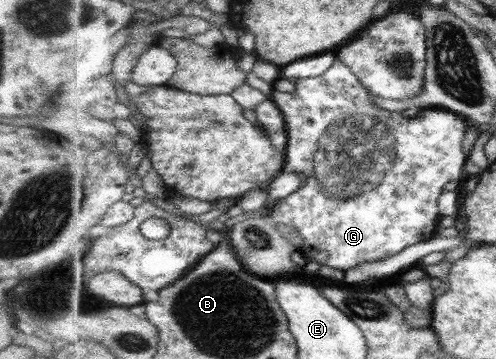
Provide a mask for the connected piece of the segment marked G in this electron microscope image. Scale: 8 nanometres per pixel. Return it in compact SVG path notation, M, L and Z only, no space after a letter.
M336 60L322 76L316 78L297 79L295 82L295 91L293 93L280 92L276 89L272 90L269 98L272 99L278 108L282 111L286 123L286 147L284 154L286 155L286 166L284 170L291 171L292 174L303 175L303 185L290 197L286 197L279 202L276 210L268 212L269 219L276 223L282 223L292 226L302 236L303 243L299 251L306 254L310 260L316 260L324 266L330 266L337 270L348 272L360 264L368 264L368 262L378 262L386 260L396 254L400 254L402 250L408 249L408 246L417 242L426 242L436 237L436 230L439 228L439 222L442 215L440 214L439 198L446 190L448 182L457 182L464 174L465 164L468 162L468 155L464 152L464 138L466 138L467 120L461 116L440 108L430 108L418 111L416 117L406 117L400 112L391 111L384 107L379 107L374 101L374 96L359 80L357 74L346 63Z

